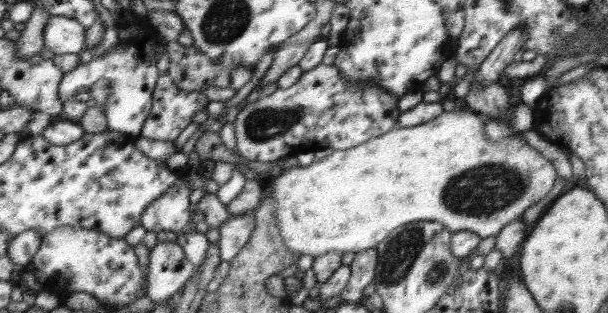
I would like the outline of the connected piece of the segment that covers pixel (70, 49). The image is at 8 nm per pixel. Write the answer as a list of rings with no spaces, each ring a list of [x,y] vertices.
[[[72,17],[49,18],[43,34],[43,44],[53,54],[80,54],[88,44],[88,30]]]

